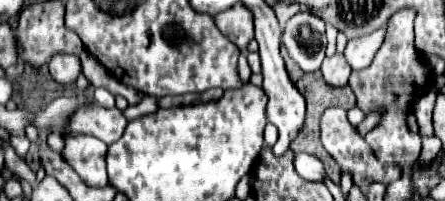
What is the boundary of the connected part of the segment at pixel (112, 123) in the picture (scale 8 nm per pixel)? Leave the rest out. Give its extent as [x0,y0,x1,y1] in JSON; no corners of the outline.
[65,103,127,143]

